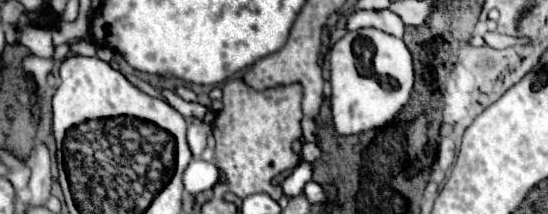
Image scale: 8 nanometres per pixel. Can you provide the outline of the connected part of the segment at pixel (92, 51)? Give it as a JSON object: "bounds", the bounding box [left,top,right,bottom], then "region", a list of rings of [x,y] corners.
{"bounds":[70,42,96,56],"region":[[[74,42],[70,44],[70,50],[80,56],[96,56],[96,46],[92,46],[90,42]]]}

